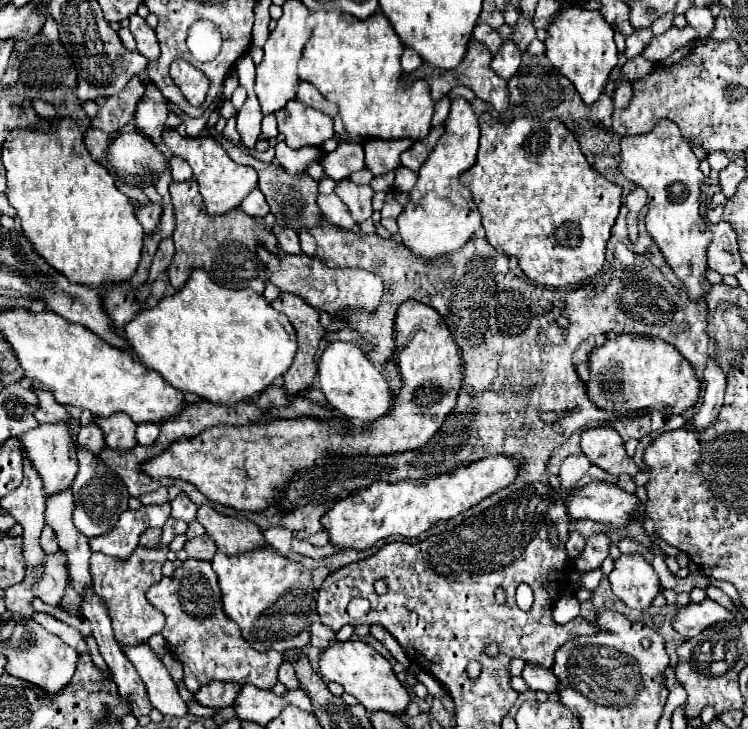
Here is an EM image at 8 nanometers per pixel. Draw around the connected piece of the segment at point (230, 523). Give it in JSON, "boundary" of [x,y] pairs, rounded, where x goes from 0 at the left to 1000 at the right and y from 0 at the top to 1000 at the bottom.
{"boundary":[[[267,694],[265,716],[275,724],[275,735],[286,738],[291,754],[299,760],[321,760],[356,749],[350,727],[337,713],[305,711],[283,694]]]}

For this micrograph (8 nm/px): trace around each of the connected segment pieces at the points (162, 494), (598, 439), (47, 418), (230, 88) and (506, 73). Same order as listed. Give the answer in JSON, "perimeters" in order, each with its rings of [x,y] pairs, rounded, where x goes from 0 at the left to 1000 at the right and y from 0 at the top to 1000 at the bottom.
{"perimeters":[[[[214,667],[211,672],[201,675],[201,678],[193,678],[190,683],[190,691],[222,691],[225,689],[225,669],[222,667]]],[[[802,584],[802,587],[783,587],[778,590],[778,620],[789,628],[794,639],[802,639],[813,650],[853,650],[853,639],[834,617],[834,604],[821,587]]],[[[45,535],[45,540],[48,540],[48,546],[51,546],[51,557],[48,557],[48,562],[45,562],[45,571],[48,571],[48,576],[51,576],[53,582],[86,576],[86,579],[94,582],[96,593],[104,595],[107,579],[99,576],[99,573],[88,565],[88,560],[75,551],[75,546],[72,546],[67,538],[61,538],[61,535]]],[[[316,96],[307,97],[301,107],[298,117],[298,130],[307,136],[313,123],[320,118],[318,104]]],[[[674,58],[668,71],[658,80],[658,93],[663,96],[666,104],[671,104],[674,110],[682,110],[695,91],[695,77],[698,71],[693,63],[687,63],[684,58]]]]}

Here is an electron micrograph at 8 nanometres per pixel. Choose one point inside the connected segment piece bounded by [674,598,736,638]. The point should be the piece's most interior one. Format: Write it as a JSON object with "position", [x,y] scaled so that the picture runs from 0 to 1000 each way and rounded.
{"position":[925,849]}

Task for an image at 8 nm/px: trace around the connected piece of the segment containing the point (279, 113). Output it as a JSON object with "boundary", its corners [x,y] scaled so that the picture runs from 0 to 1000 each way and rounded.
{"boundary":[[[388,137],[377,151],[369,151],[366,159],[372,165],[372,181],[382,187],[388,203],[428,200],[447,189],[444,162],[398,137]]]}

